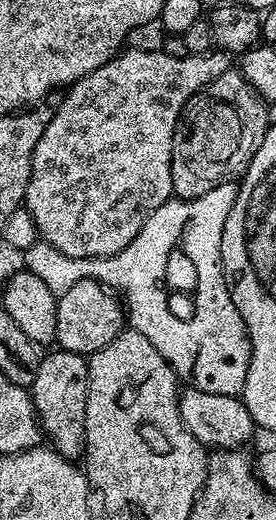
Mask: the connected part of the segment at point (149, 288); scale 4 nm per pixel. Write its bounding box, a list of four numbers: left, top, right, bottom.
[23,181,249,396]

